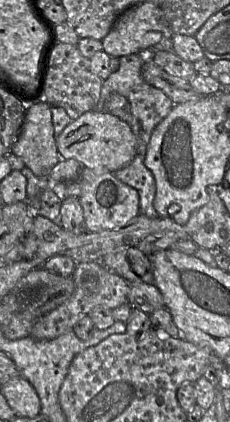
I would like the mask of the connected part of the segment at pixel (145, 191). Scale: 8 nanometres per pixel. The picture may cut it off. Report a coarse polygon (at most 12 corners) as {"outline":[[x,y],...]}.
{"outline":[[137,154],[116,178],[137,190],[140,214],[159,218],[156,184]]}

